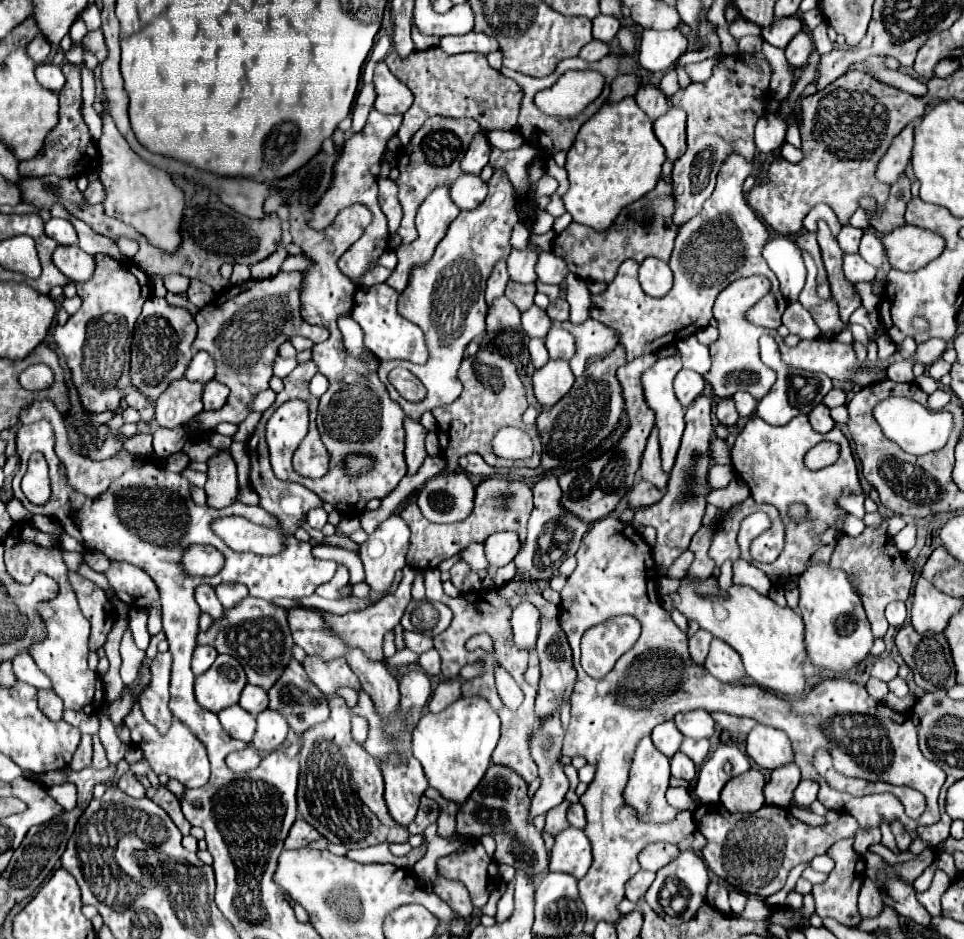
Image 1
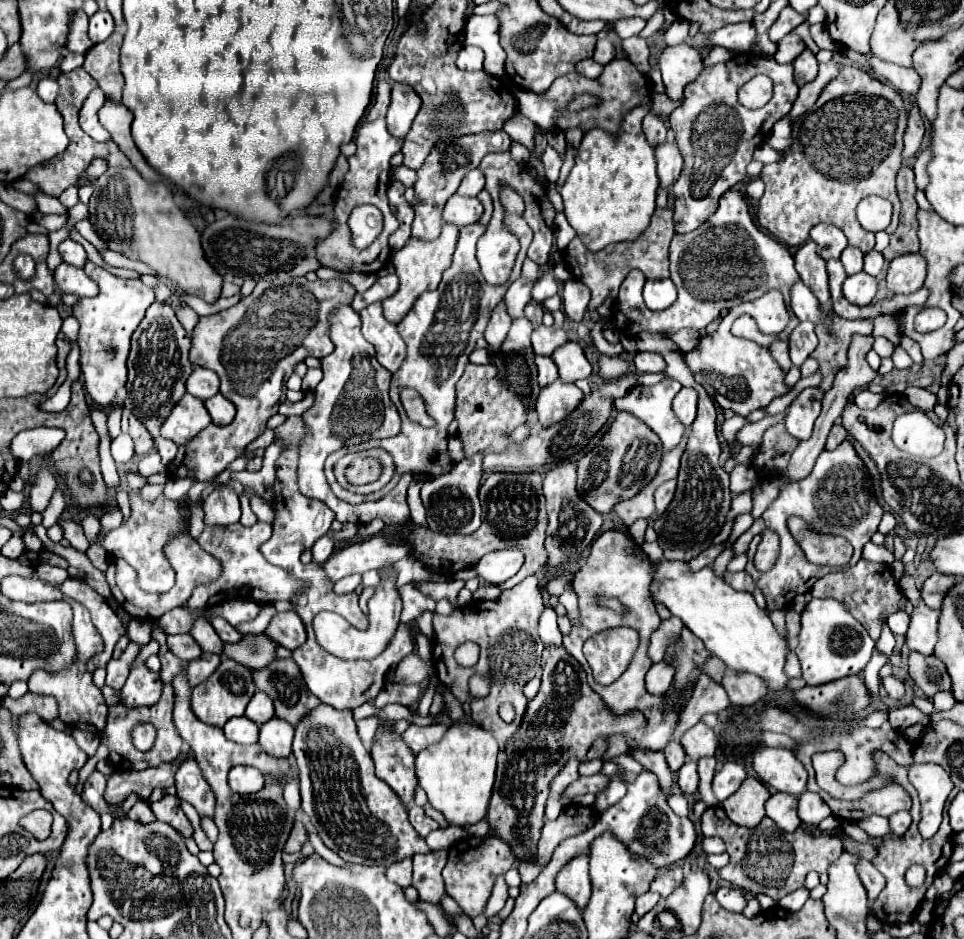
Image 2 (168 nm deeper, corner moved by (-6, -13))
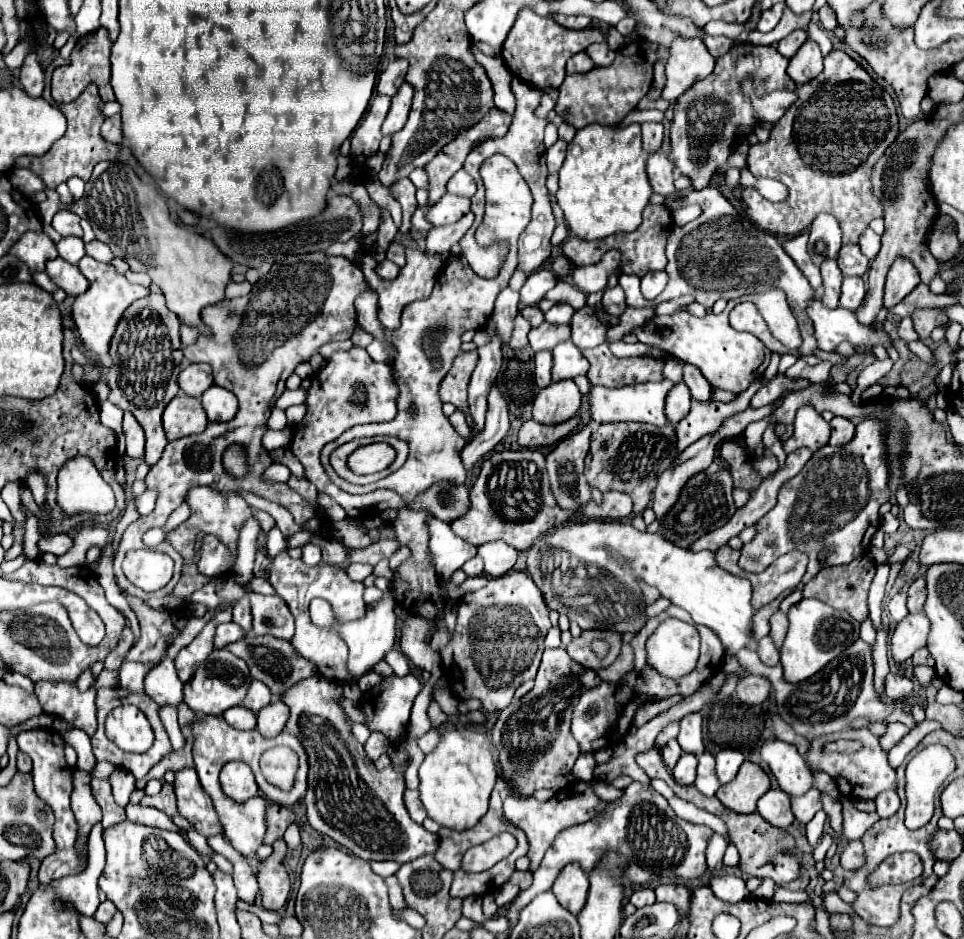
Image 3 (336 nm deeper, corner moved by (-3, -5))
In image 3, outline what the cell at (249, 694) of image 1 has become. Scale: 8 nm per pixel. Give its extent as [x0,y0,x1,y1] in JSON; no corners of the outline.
[242,680,272,714]

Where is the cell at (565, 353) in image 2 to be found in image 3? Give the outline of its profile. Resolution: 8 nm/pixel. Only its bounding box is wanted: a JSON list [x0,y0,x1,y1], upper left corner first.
[552,340,588,380]

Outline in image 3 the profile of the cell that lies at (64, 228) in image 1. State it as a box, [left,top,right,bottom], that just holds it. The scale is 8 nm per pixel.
[56,236,86,264]

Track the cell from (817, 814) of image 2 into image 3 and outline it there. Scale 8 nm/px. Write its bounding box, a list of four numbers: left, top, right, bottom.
[792,786,822,824]

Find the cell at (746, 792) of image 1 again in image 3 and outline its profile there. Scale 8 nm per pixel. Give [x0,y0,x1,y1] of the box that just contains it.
[716,762,770,814]

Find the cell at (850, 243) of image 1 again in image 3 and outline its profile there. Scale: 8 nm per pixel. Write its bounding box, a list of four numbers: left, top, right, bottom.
[838,244,870,276]

